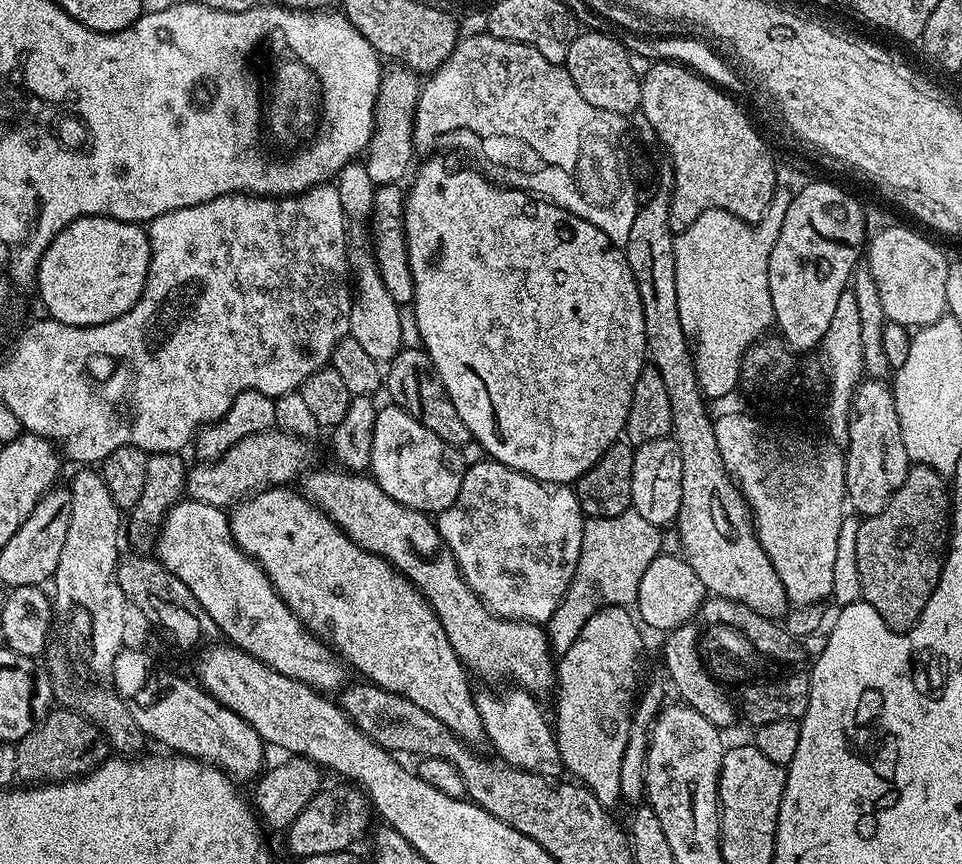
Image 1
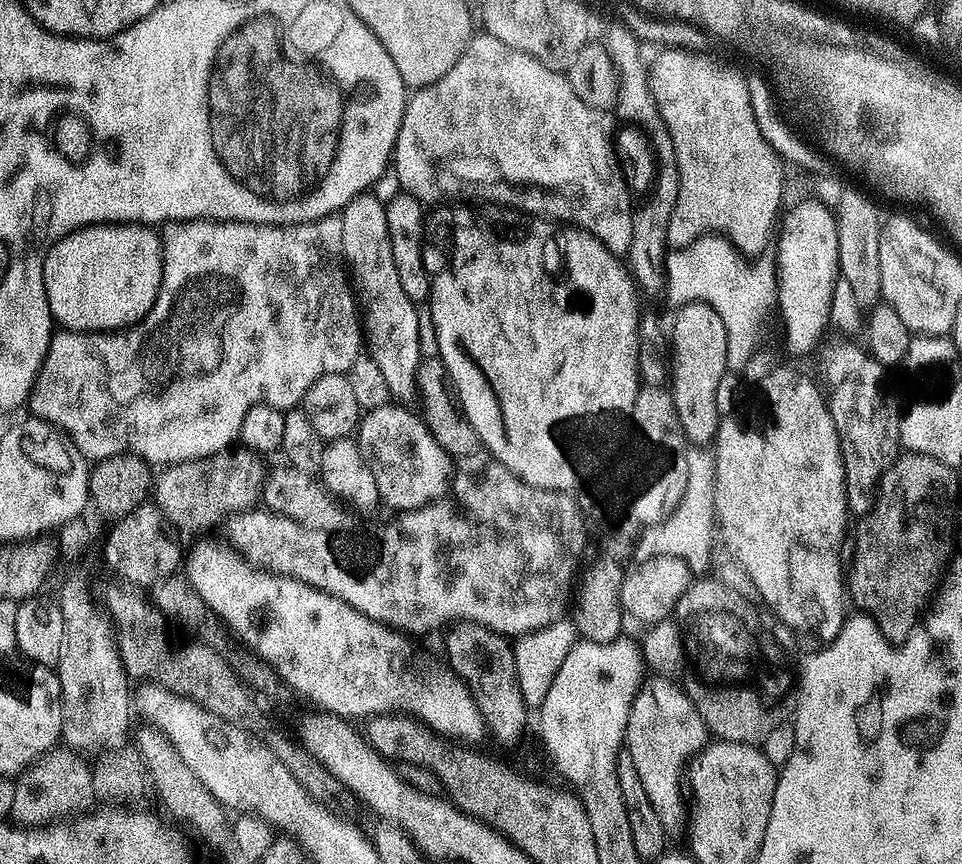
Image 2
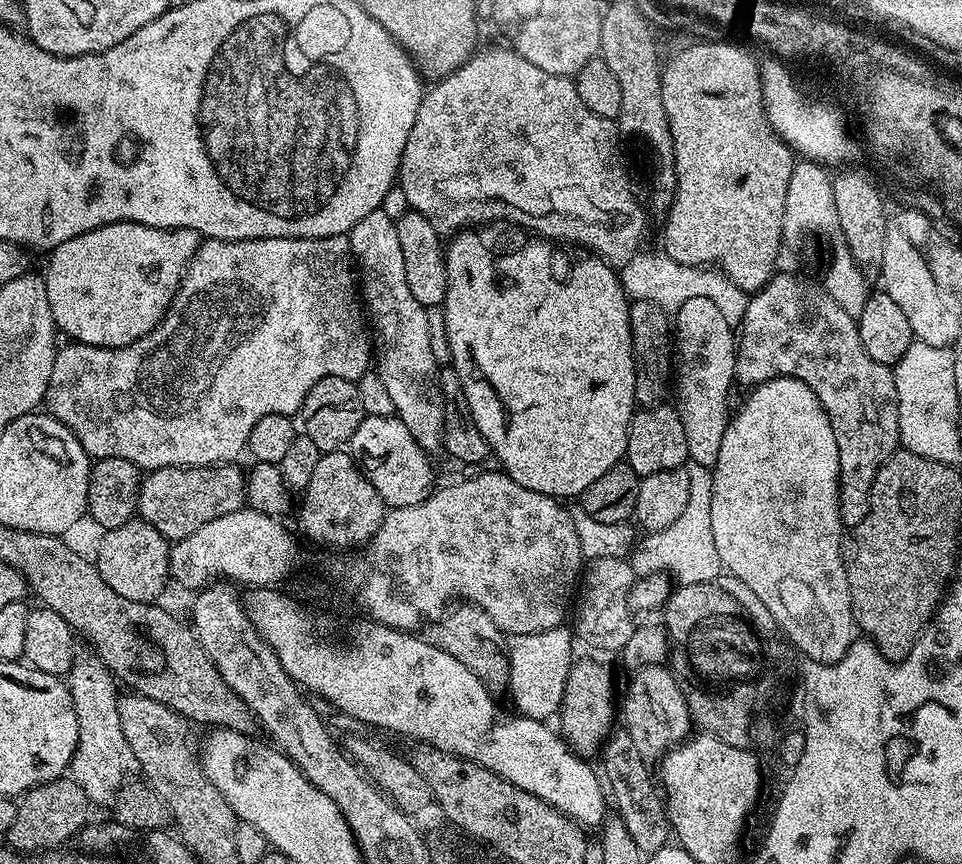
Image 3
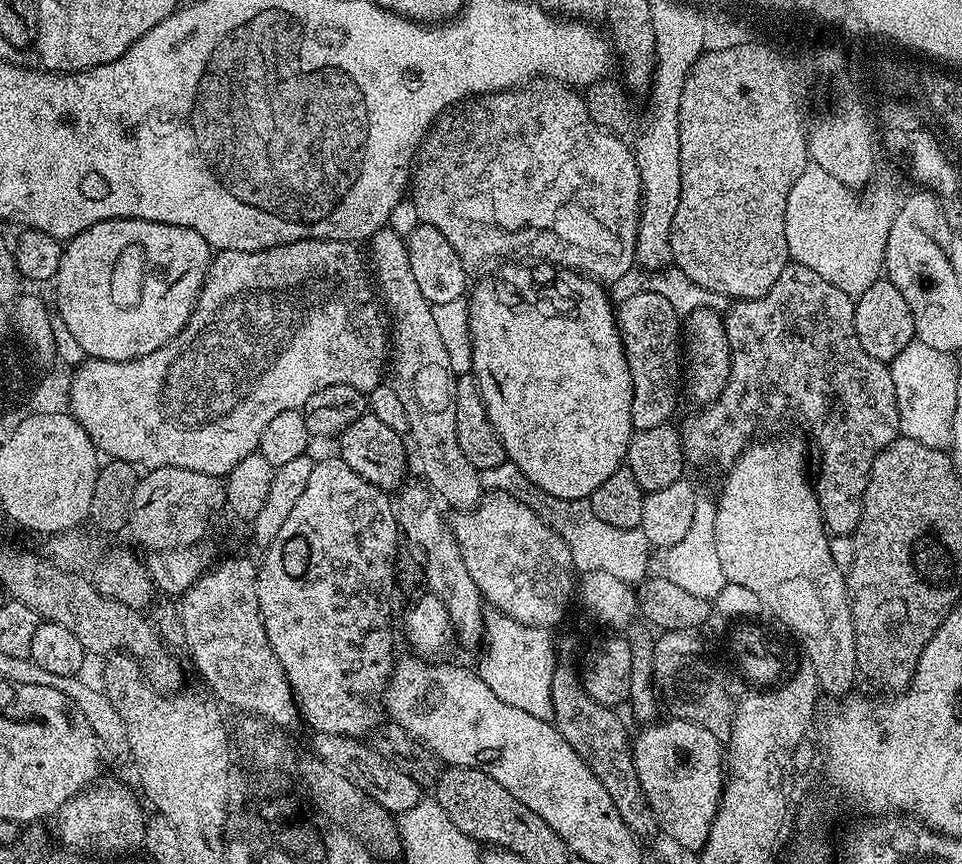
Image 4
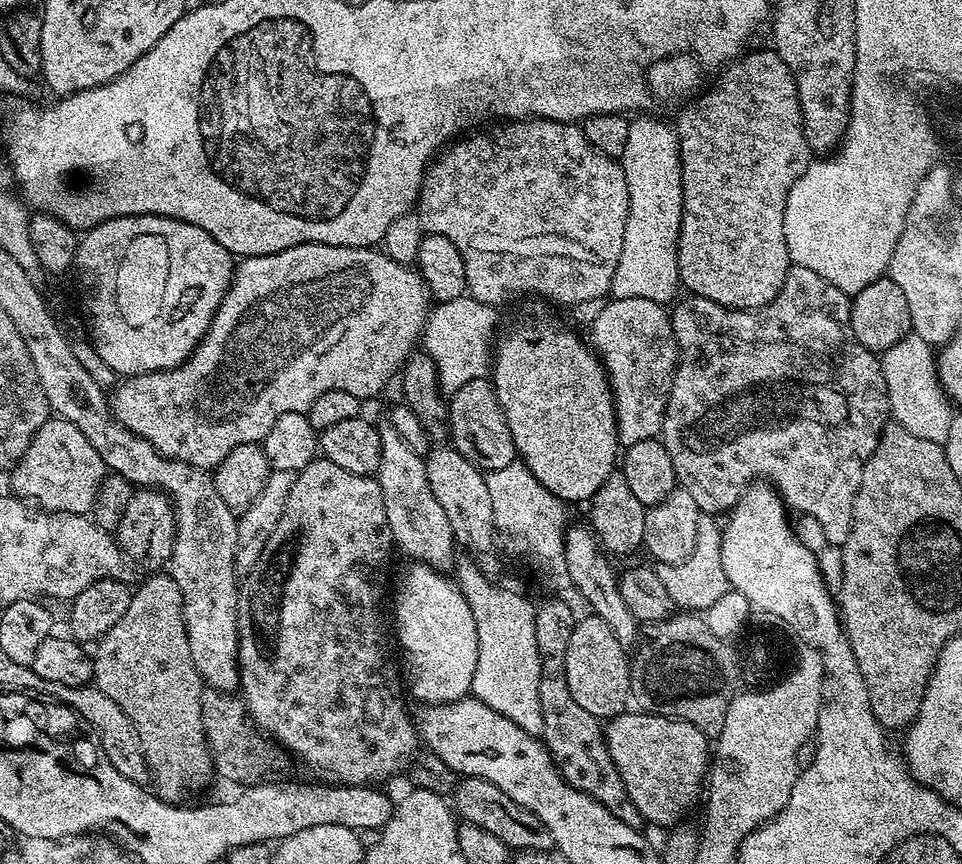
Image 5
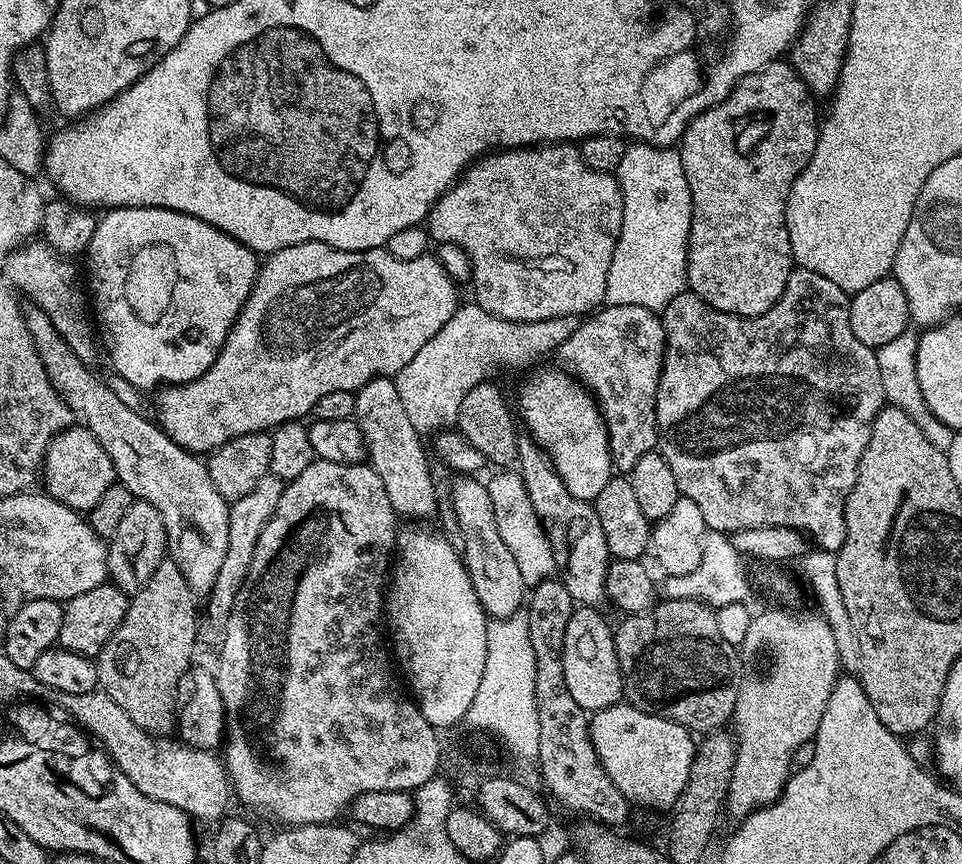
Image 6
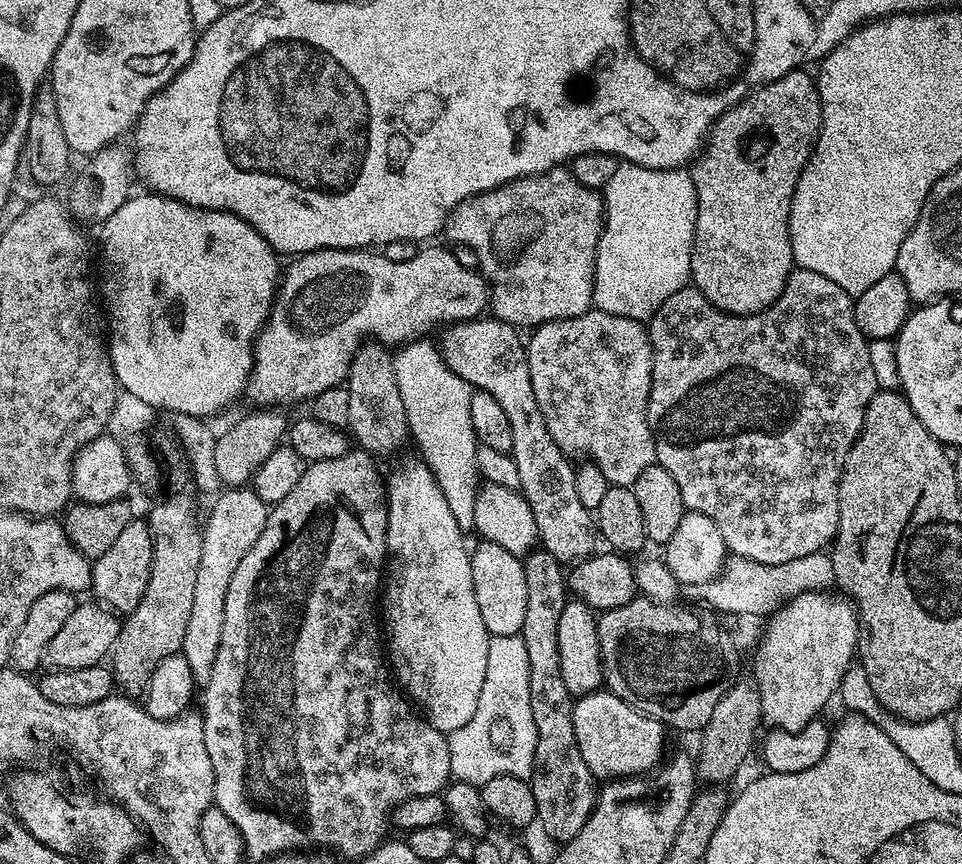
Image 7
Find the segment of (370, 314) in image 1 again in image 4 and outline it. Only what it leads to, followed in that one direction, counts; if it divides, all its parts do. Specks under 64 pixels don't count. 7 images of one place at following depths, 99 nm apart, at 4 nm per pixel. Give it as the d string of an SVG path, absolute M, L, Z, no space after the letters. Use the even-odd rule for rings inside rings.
M385 226L373 234L367 241L366 247L368 247L366 256L370 261L370 272L382 293L382 300L390 320L392 315L390 383L396 389L398 398L406 410L407 435L414 449L415 467L416 464L420 467L419 479L441 501L444 499L452 510L475 508L482 495L480 474L474 466L470 466L466 454L462 454L462 449L458 446L458 414L456 413L458 376L453 372L450 358L442 347L442 338L438 335L438 326L434 323L433 304L422 295L422 290L418 290L414 274L410 271L410 254L405 237L395 233L389 226Z

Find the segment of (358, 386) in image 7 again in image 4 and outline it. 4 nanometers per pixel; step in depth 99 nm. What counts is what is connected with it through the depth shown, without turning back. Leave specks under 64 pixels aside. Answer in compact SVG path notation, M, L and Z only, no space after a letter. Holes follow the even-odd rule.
M405 483L399 489L400 497L395 497L394 511L399 531L403 539L404 536L408 539L409 546L420 555L420 560L424 563L427 591L436 595L450 614L455 643L460 643L464 648L481 647L484 644L486 601L480 595L474 578L470 578L470 570L466 570L466 564L462 562L458 542L454 538L449 521L440 517L433 493L423 483L415 483Z

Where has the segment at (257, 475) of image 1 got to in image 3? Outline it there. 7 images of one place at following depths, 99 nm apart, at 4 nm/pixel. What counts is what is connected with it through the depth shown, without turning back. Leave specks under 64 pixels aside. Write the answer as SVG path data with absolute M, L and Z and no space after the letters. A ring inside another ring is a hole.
M235 463L211 464L205 468L157 468L143 477L140 485L139 519L145 524L154 526L158 534L162 534L169 542L175 542L194 534L198 526L206 526L206 522L214 522L214 518L222 518L222 514L230 514L234 510L245 507L243 471L236 469Z

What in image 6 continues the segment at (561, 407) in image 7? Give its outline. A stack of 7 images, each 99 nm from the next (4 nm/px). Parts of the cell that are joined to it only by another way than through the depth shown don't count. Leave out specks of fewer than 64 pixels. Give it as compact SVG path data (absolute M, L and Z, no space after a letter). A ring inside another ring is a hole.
M617 304L593 311L558 350L563 367L583 381L600 405L617 473L631 473L634 462L657 447L656 395L665 355L663 319L646 306Z

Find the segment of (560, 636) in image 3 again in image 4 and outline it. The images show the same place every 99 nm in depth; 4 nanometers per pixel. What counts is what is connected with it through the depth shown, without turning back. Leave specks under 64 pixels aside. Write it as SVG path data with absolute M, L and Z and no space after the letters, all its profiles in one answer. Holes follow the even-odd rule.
M485 611L484 644L488 653L478 667L478 674L502 702L543 720L552 720L550 682L556 665L556 640L552 635L547 628L526 626L505 612Z

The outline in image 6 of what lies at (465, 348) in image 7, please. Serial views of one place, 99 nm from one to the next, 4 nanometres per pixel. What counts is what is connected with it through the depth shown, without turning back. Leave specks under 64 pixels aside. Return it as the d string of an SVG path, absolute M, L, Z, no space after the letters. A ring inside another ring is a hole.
M527 434L517 435L518 471L530 494L536 516L548 535L550 546L554 550L554 562L558 578L566 586L573 601L580 606L600 606L605 603L607 572L610 563L606 534L602 534L602 522L598 522L595 507L589 501L574 498L562 482L552 460Z

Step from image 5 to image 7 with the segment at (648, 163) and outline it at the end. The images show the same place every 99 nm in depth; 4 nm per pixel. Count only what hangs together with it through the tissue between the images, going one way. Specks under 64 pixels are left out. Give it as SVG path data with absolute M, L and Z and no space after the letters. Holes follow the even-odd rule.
M620 162L617 163L614 170L614 178L610 178L610 182L602 190L602 199L604 201L604 231L600 233L598 250L596 251L596 281L594 282L594 294L592 295L593 305L601 312L620 316L624 320L647 322L660 309L662 302L666 302L666 298L670 298L670 294L674 294L679 288L683 288L689 283L692 274L692 243L694 242L694 230L696 229L694 182L687 171L678 168L654 170L653 168L643 168L637 164Z

